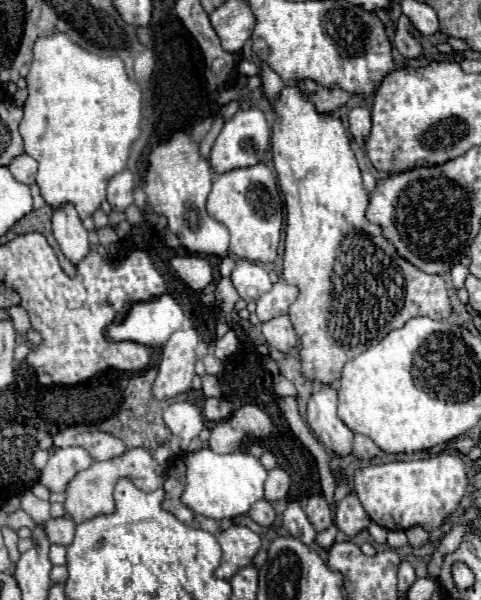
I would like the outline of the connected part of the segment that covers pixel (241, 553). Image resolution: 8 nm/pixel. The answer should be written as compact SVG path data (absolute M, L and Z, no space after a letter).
M230 526L218 534L218 544L222 546L222 560L214 574L230 580L240 568L252 564L254 554L260 550L260 536L248 526Z

